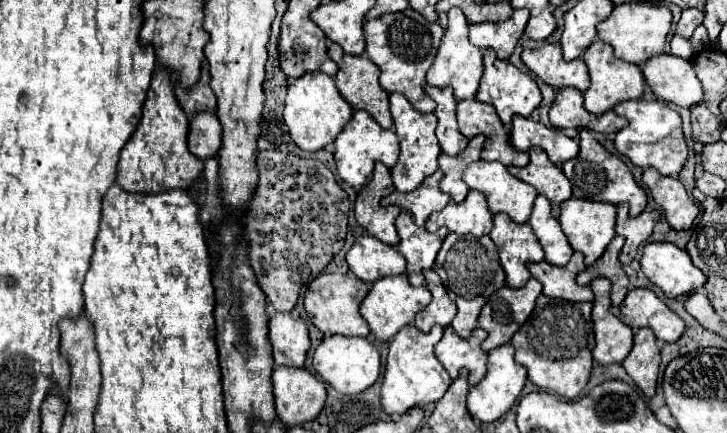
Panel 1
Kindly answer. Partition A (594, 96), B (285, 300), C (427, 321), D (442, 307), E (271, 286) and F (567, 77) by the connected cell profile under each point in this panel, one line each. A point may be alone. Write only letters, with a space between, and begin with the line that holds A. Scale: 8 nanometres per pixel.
A
B E
C D
F

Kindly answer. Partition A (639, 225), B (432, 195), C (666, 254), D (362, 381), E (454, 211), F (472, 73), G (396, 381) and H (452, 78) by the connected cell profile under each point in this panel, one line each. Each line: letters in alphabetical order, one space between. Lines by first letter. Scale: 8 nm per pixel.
A
B
C
D
E
F H
G

